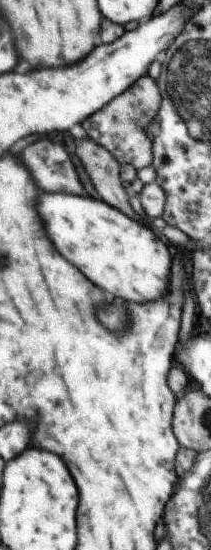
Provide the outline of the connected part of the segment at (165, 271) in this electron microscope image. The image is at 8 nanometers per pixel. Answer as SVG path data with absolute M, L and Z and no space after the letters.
M57 193L57 195L41 195L41 215L45 215L45 223L49 223L49 235L57 239L57 247L97 283L103 291L109 295L121 297L125 301L137 301L137 303L155 302L166 295L169 283L172 281L171 255L169 247L157 237L157 231L151 231L149 227L133 221L129 215L114 208L112 204L104 203L90 196L74 196L71 194Z

